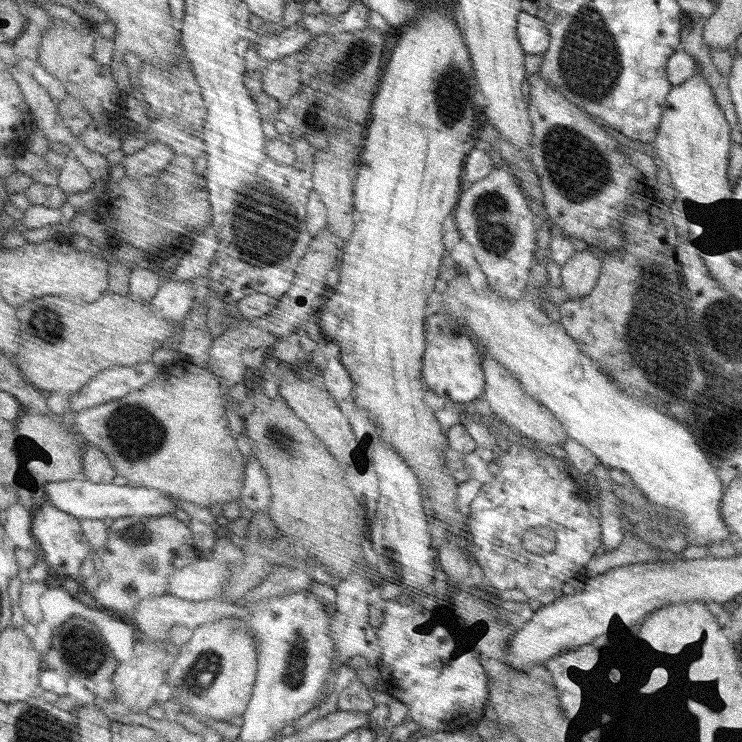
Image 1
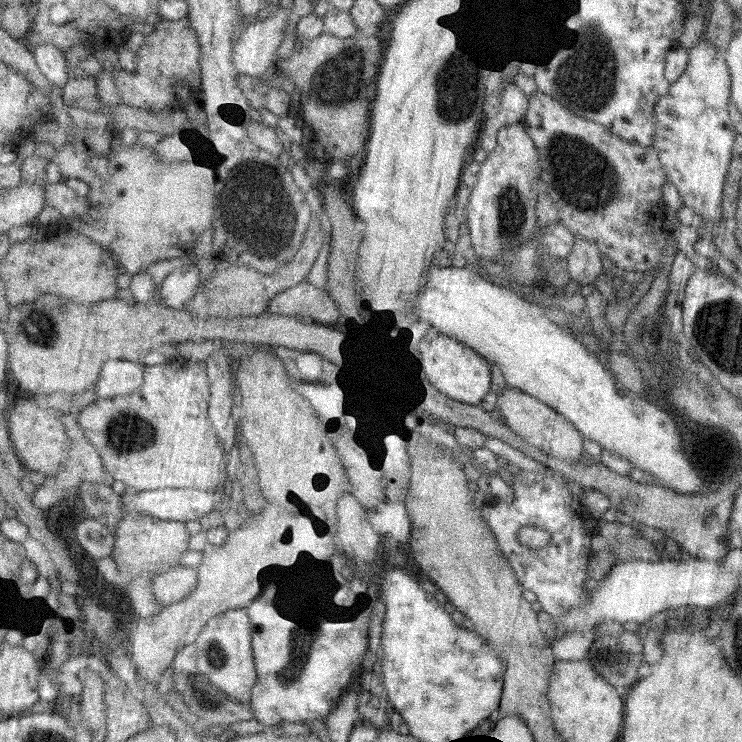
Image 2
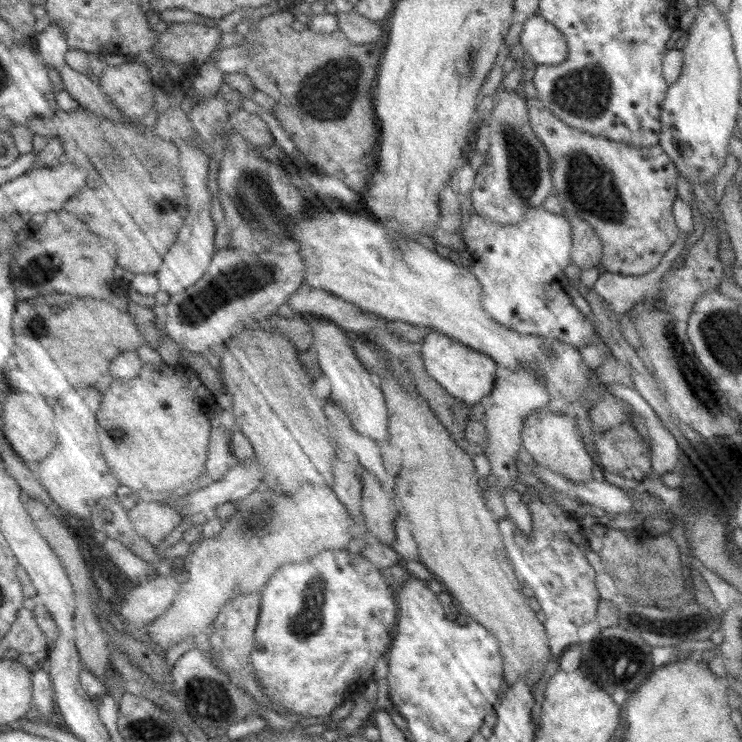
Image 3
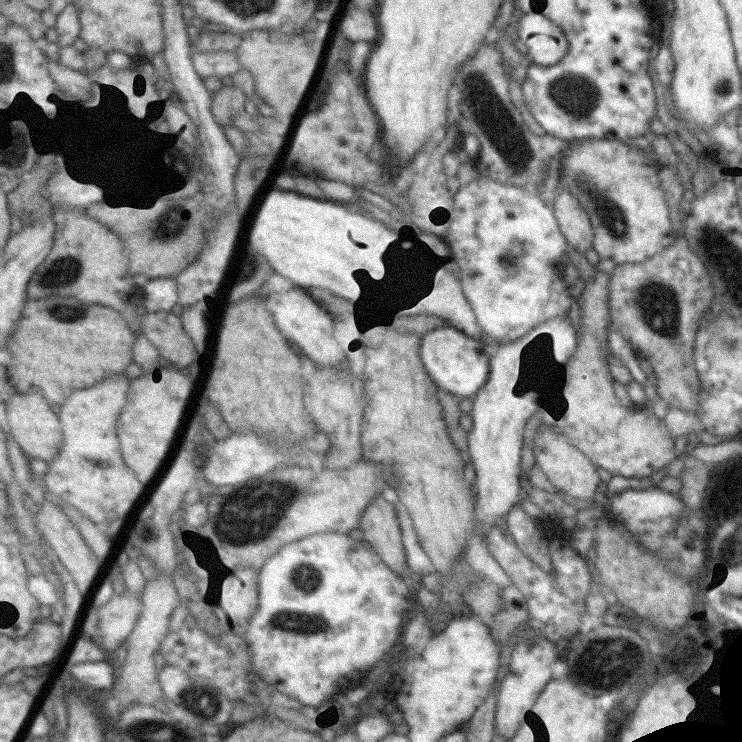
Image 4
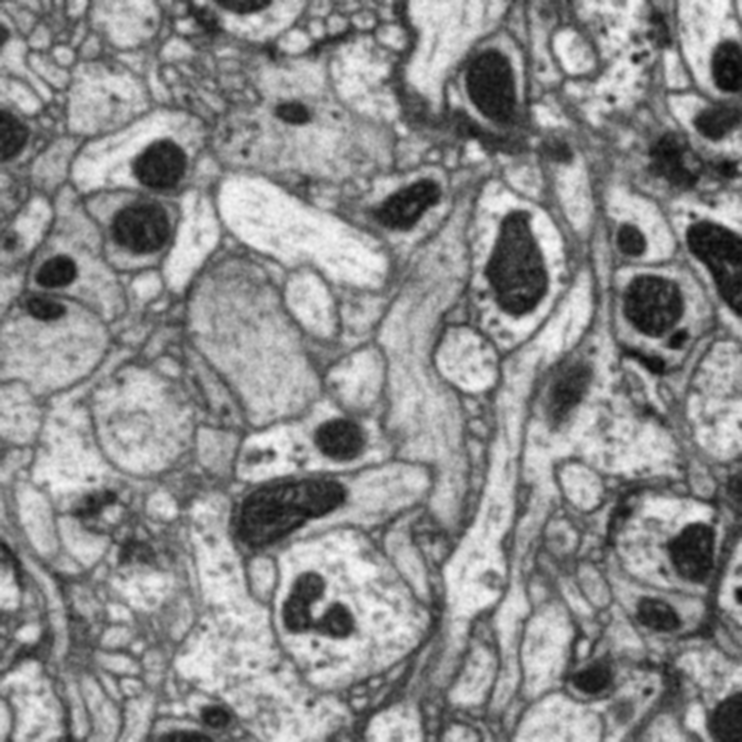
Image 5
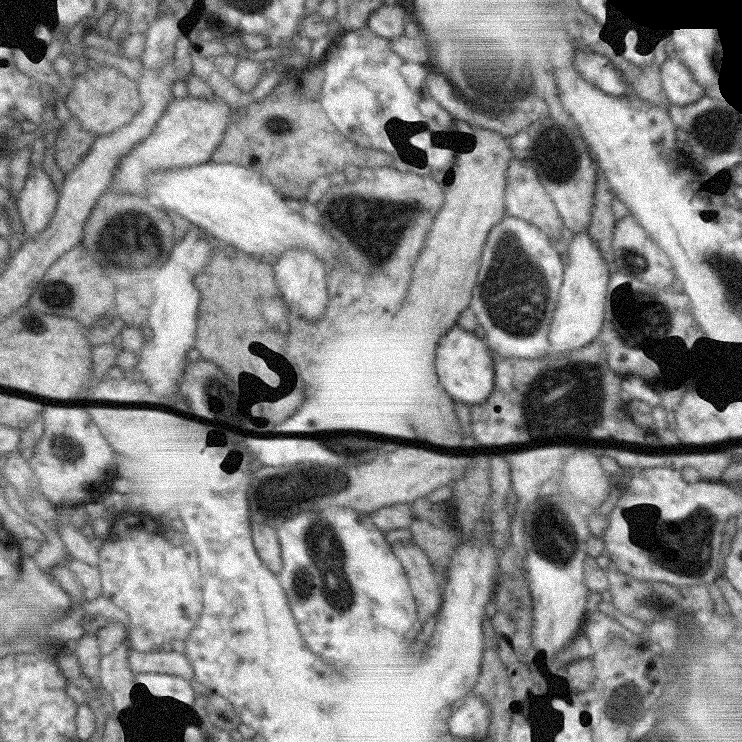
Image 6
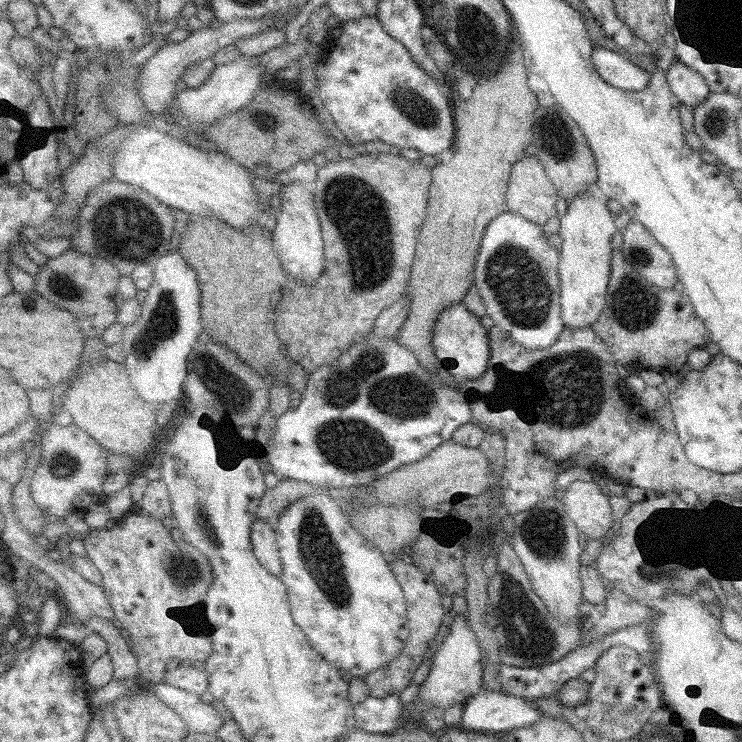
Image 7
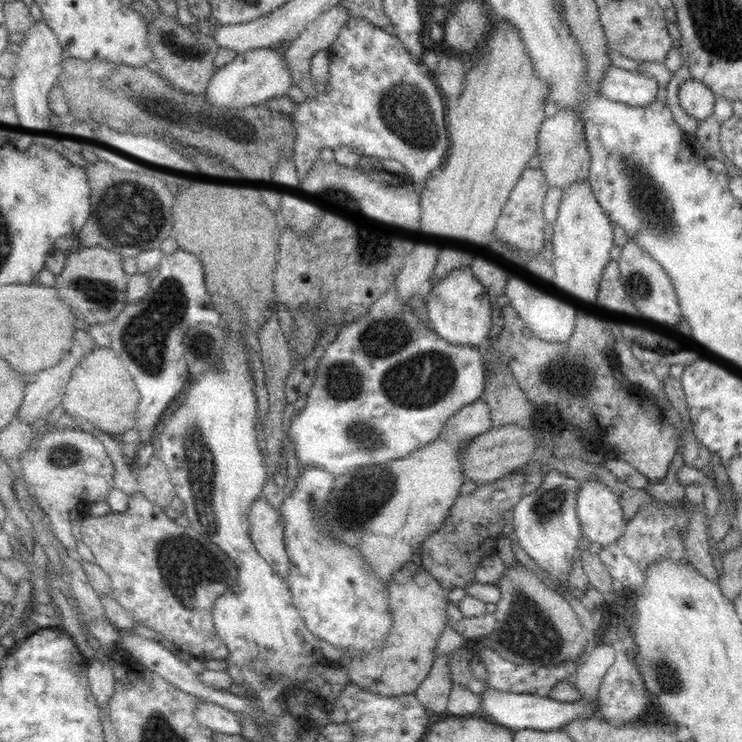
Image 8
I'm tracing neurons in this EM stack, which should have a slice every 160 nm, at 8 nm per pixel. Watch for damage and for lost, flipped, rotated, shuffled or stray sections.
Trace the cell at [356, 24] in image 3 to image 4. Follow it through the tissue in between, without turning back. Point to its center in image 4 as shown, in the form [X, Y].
[359, 26]

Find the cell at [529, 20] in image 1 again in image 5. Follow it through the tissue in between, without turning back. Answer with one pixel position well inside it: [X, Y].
[576, 57]

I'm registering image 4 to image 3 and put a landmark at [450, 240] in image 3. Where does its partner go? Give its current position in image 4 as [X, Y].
[442, 236]

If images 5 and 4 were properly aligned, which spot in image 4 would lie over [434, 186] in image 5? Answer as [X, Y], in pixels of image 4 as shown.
[423, 181]

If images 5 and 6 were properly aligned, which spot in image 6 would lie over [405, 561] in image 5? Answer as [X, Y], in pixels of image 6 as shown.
[406, 550]

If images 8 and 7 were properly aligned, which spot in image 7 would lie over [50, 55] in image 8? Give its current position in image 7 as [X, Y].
[53, 45]

